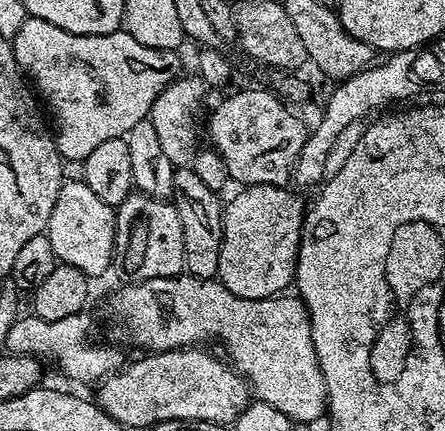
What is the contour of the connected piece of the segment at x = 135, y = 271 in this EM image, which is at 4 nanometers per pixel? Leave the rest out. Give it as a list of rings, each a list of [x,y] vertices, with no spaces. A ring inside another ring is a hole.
[[[131,194],[116,208],[112,260],[116,268],[118,264],[119,270],[134,280],[180,276],[186,266],[180,216],[169,199],[158,199],[162,198],[154,194]]]

